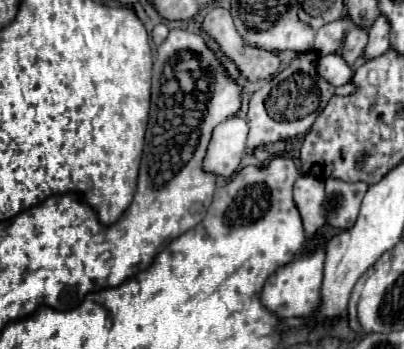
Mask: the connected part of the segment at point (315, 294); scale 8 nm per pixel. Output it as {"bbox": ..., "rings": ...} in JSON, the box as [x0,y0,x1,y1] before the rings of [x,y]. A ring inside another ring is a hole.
{"bbox":[261,247,325,317],"rings":[[[319,247],[313,255],[305,255],[301,259],[295,259],[293,263],[277,269],[267,285],[263,287],[261,301],[263,305],[275,313],[277,317],[311,317],[315,309],[321,305],[321,283],[323,283],[323,261],[325,251]]]}

